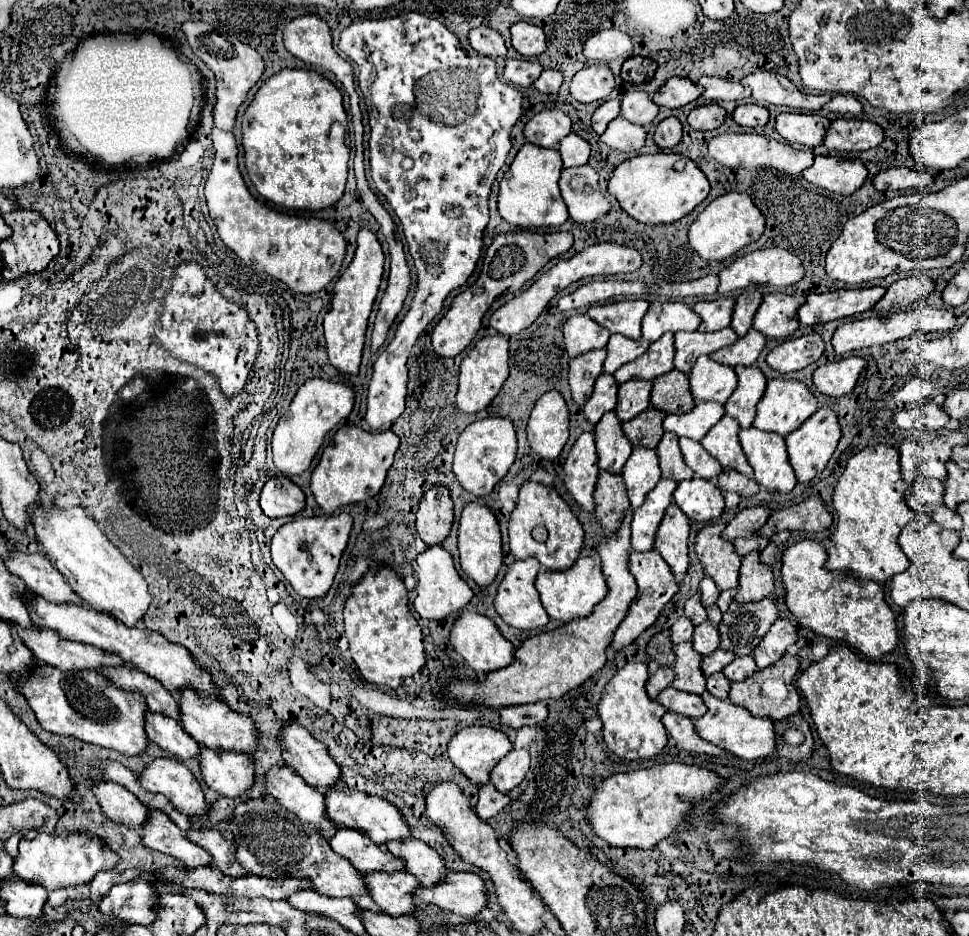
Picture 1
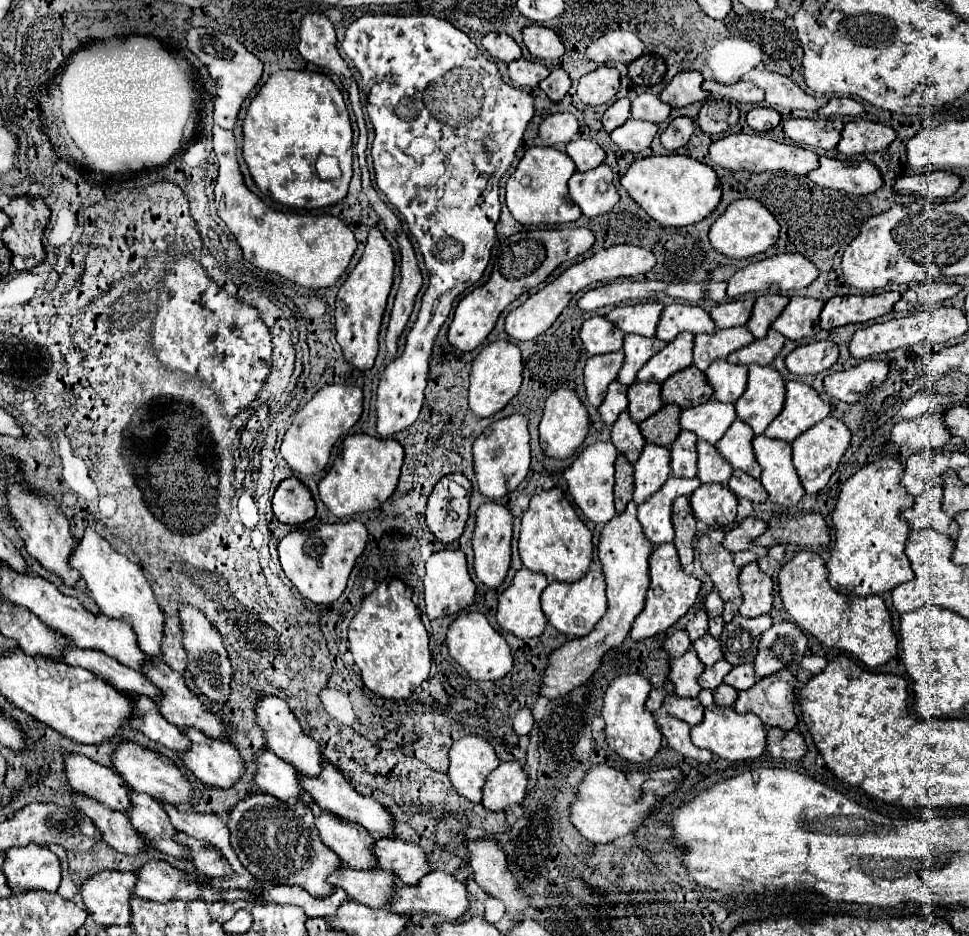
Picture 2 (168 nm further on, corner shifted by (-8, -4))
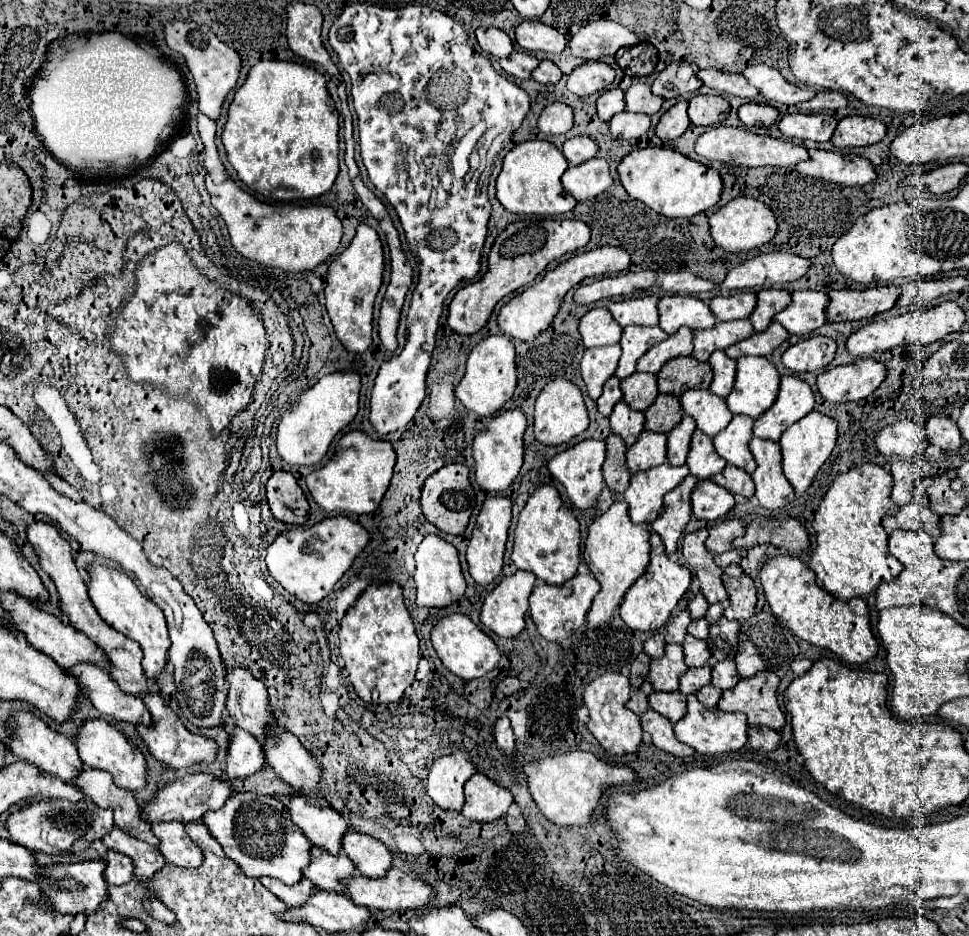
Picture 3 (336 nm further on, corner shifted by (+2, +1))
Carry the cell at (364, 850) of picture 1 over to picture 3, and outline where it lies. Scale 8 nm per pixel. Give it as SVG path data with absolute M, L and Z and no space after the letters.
M294 795L286 803L286 811L312 845L334 855L340 851L340 841L348 831L348 825L342 815L328 805L326 799L316 797L304 803L304 795Z

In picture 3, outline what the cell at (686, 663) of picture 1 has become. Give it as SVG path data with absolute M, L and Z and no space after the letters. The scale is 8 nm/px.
M670 643L664 649L664 657L652 661L646 681L650 681L656 691L676 691L680 675L686 673L686 669L682 645Z

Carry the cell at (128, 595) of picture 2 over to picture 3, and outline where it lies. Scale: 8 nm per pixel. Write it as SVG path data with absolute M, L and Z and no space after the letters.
M90 565L88 573L90 573L88 593L90 593L90 599L92 599L98 615L108 625L112 625L116 631L120 631L126 637L140 643L140 647L144 651L144 659L142 659L144 673L148 679L156 681L168 663L168 647L170 647L166 619L164 619L162 609L158 609L158 605L154 601L150 601L136 587L136 583L120 569L108 569L104 565Z

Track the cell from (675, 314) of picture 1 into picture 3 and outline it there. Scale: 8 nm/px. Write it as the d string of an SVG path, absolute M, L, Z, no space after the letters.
M672 295L662 297L658 301L660 311L660 327L672 335L680 327L688 325L690 329L708 329L714 327L716 317L710 311L710 307L692 295Z

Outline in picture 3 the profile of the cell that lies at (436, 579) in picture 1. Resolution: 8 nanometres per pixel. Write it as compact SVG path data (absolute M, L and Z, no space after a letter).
M426 535L416 551L416 605L418 607L448 607L458 601L466 591L466 581L460 569L458 551L454 545L444 541L438 535Z

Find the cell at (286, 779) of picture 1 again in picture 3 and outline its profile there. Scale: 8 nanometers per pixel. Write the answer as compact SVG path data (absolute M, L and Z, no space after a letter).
M234 727L230 731L230 747L226 755L226 775L230 779L248 777L260 771L266 765L262 745L256 737L246 733L244 729Z

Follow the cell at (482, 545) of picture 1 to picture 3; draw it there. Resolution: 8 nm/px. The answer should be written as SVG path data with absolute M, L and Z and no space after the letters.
M496 495L496 497L488 497L484 501L484 507L478 515L476 529L472 533L472 539L470 539L468 551L466 551L466 561L468 561L468 567L470 567L470 575L474 577L476 583L488 585L502 573L510 521L512 521L512 499L510 497L498 497Z

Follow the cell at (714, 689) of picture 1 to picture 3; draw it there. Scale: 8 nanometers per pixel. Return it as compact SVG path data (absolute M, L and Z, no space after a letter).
M706 685L706 687L702 687L702 689L696 693L698 701L700 701L704 707L716 707L720 695L722 695L722 689L712 687L712 685Z

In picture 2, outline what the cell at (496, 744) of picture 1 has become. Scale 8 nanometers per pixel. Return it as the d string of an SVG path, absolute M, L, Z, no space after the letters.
M468 734L452 744L448 776L458 794L470 802L480 802L484 782L498 764L500 758L494 746L482 736Z

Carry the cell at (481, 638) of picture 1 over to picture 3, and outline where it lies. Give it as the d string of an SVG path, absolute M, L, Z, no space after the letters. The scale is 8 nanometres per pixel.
M454 613L454 615L448 615L444 619L440 619L434 629L432 629L432 645L436 649L436 655L440 657L442 665L458 675L460 679L468 681L468 679L476 679L476 677L482 677L486 675L490 669L494 669L500 661L500 651L496 647L496 643L484 633L480 631L472 621L470 617L462 615L462 613Z

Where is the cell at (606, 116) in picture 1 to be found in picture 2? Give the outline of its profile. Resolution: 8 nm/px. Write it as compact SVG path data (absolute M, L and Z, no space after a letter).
M620 98L616 100L602 116L602 124L606 132L612 132L614 128L622 126L630 116L630 100L628 98Z

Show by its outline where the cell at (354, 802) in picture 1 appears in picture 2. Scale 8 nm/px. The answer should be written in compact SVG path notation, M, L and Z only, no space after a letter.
M324 762L324 770L318 778L300 776L300 784L304 786L304 790L312 796L312 800L320 808L324 808L324 810L348 820L348 822L356 822L356 824L364 826L368 832L378 834L378 838L388 838L394 834L394 816L390 814L390 810L386 806L382 806L378 800L374 800L372 796L358 794L356 788L338 770L334 770L328 762Z

